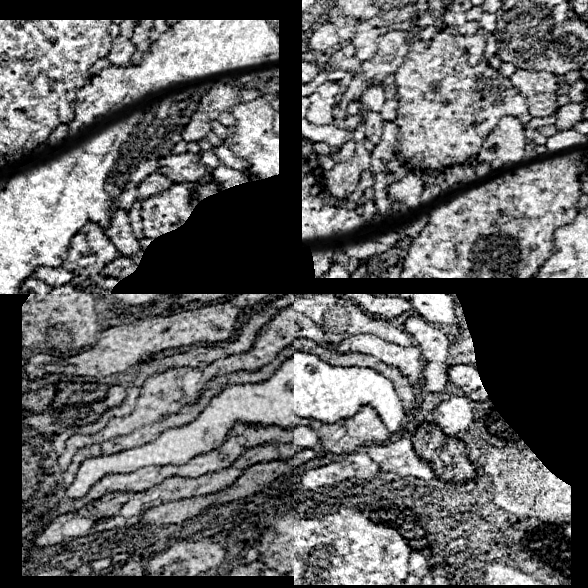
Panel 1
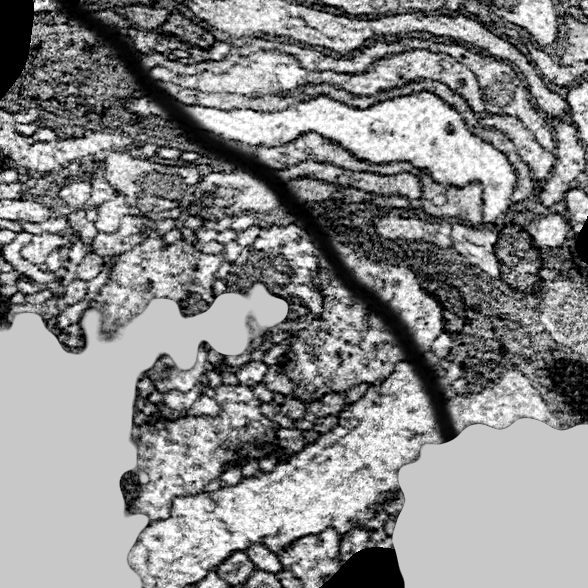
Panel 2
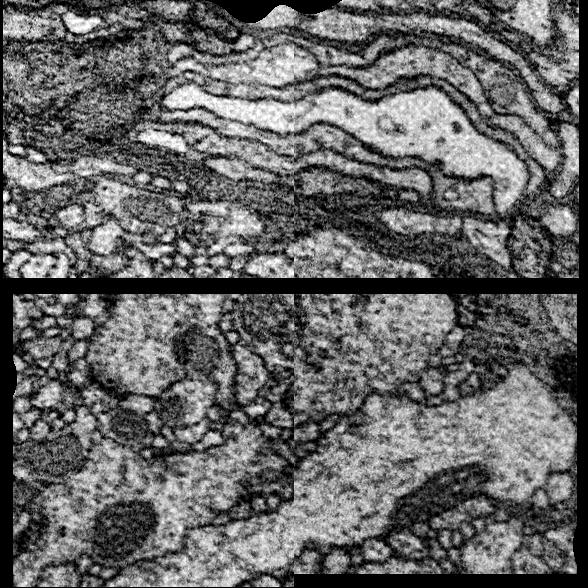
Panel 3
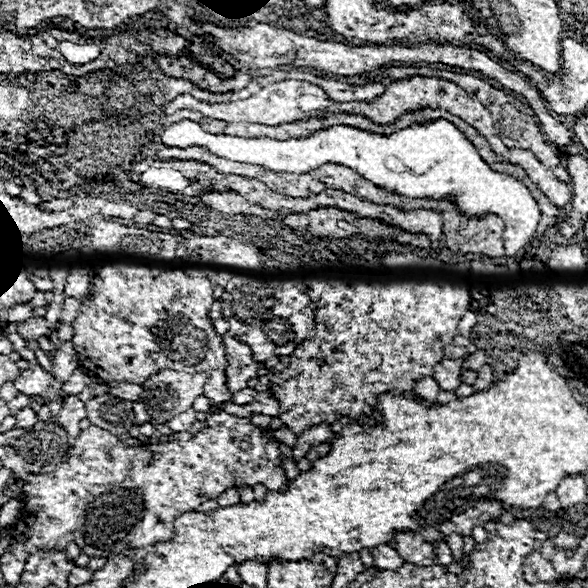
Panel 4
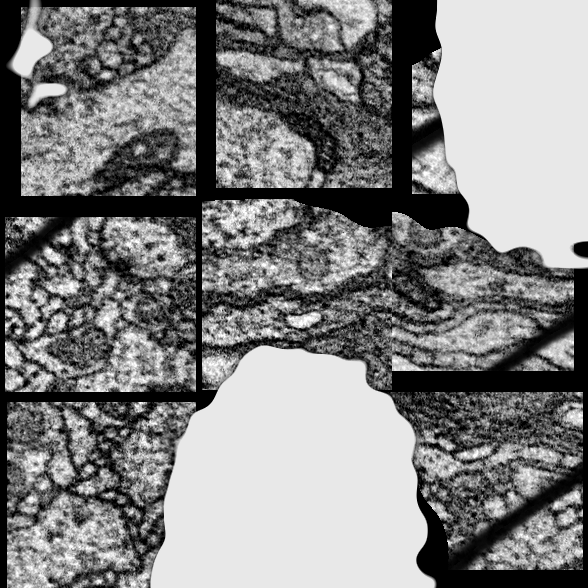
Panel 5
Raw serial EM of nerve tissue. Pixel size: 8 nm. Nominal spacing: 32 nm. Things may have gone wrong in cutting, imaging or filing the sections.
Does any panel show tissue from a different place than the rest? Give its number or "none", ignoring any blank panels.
none

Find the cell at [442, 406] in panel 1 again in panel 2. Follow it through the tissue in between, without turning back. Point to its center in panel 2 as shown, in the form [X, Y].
[550, 232]

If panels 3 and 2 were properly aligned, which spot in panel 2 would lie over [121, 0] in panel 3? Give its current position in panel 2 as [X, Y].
[95, 5]

